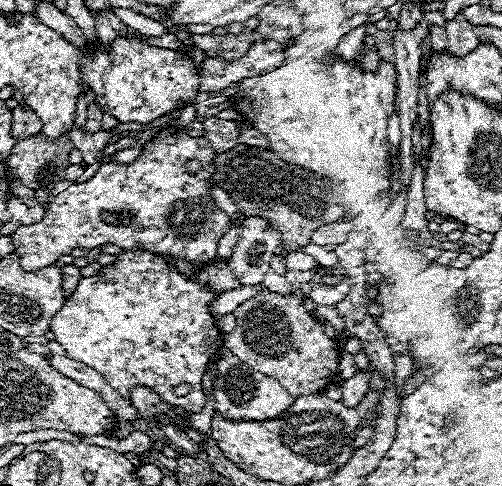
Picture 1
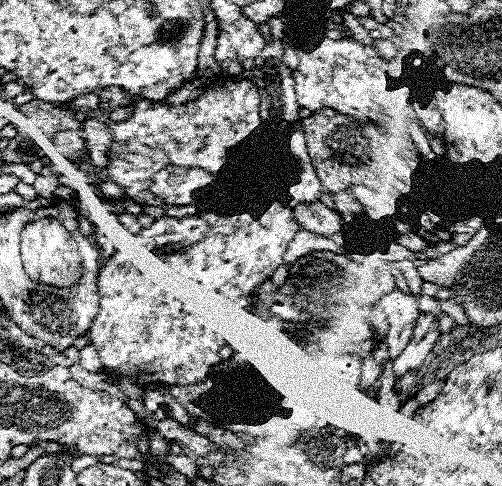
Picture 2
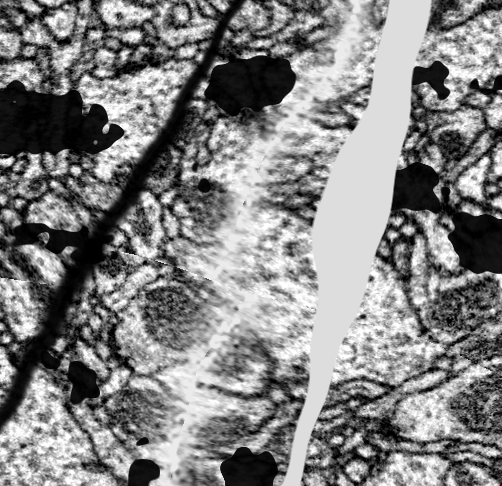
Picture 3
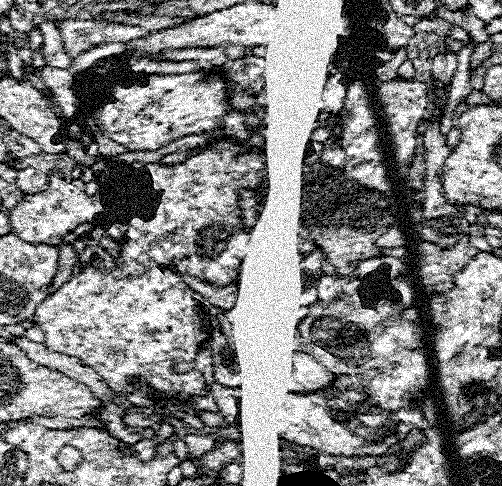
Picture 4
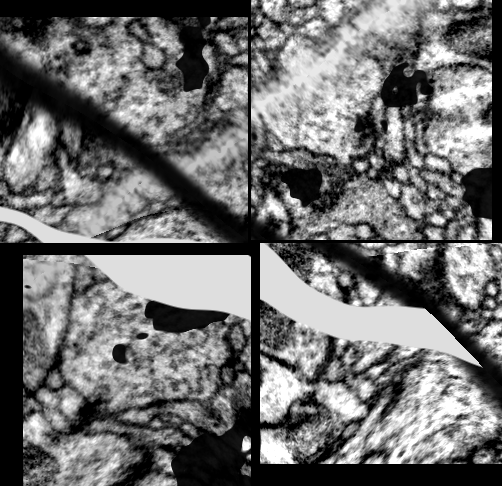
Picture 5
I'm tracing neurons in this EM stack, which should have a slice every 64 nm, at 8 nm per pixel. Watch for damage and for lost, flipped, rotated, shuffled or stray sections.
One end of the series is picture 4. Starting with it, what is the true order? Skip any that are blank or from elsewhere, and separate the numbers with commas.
4, 1, 3, 5, 2

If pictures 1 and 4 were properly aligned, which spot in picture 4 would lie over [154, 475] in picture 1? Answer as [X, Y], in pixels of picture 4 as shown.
[152, 450]

